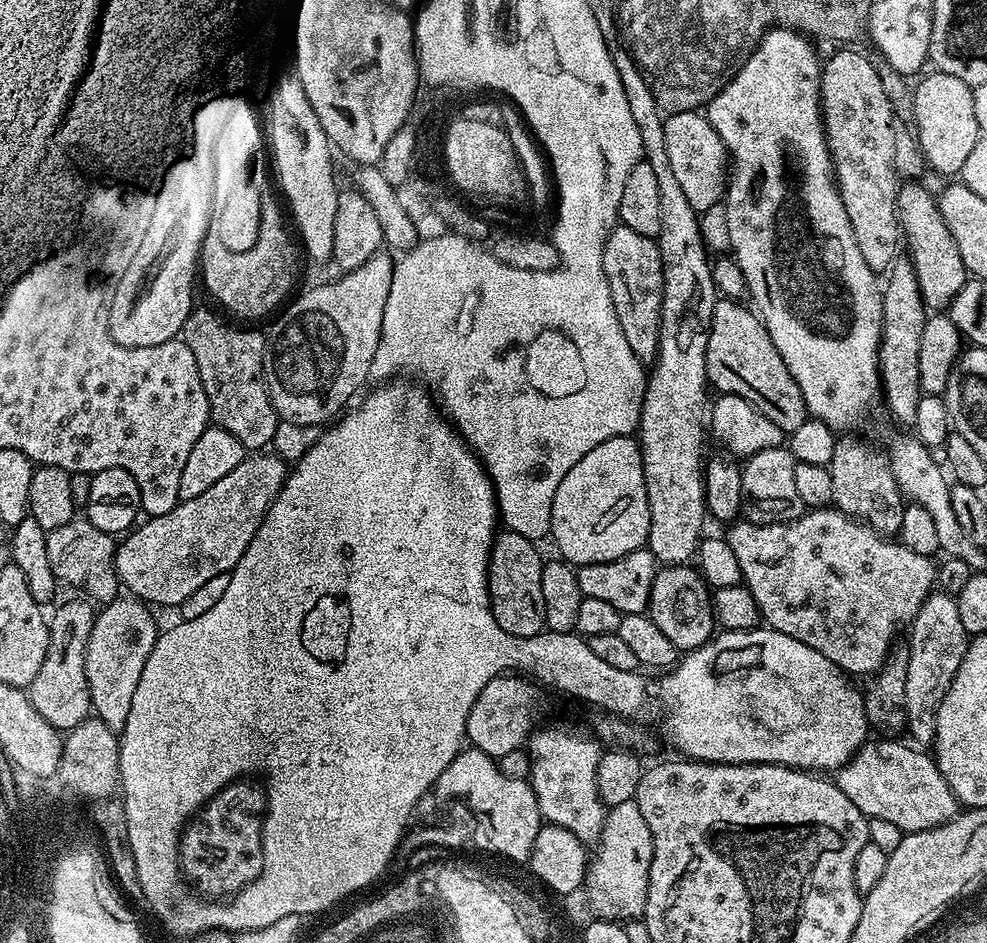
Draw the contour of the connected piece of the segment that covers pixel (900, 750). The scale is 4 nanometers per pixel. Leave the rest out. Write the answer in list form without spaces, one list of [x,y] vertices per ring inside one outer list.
[[[880,738],[877,744],[864,743],[851,762],[843,764],[835,773],[834,782],[838,790],[842,790],[842,794],[846,794],[846,798],[850,798],[850,802],[854,802],[854,806],[858,806],[864,816],[882,822],[894,822],[894,826],[901,828],[905,834],[930,830],[953,820],[958,815],[958,801],[946,780],[942,778],[935,759],[929,753],[928,756],[924,753],[927,751],[917,750],[911,743],[908,745],[899,744],[900,742],[896,738]]]

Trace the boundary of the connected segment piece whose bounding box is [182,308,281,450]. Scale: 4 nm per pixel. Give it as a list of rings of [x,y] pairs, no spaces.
[[[204,308],[194,309],[184,320],[182,339],[190,354],[194,354],[206,390],[211,423],[234,434],[248,450],[267,449],[281,421],[276,407],[270,402],[268,384],[264,381],[264,338],[263,331],[231,328]]]

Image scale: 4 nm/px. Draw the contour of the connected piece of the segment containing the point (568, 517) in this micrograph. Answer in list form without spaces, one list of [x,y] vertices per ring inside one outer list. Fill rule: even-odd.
[[[619,436],[598,446],[582,463],[574,466],[560,484],[561,493],[552,511],[552,535],[561,557],[573,566],[614,563],[648,543],[650,502],[646,490],[644,452],[632,436]]]

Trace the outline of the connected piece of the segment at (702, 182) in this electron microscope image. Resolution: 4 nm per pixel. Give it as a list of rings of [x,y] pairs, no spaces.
[[[699,111],[674,112],[667,117],[666,128],[669,142],[670,160],[674,172],[686,198],[690,198],[690,206],[694,206],[697,213],[704,214],[707,208],[723,201],[726,189],[730,184],[730,153],[723,137],[708,121],[707,115]]]

